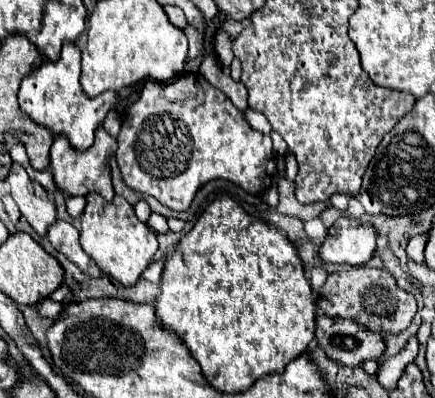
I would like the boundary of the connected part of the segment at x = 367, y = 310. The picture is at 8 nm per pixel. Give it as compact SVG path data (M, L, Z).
M352 267L340 273L328 273L326 283L320 287L318 293L318 305L322 307L324 315L360 319L360 323L384 333L400 333L410 325L416 313L414 295L398 287L392 273L372 267Z

